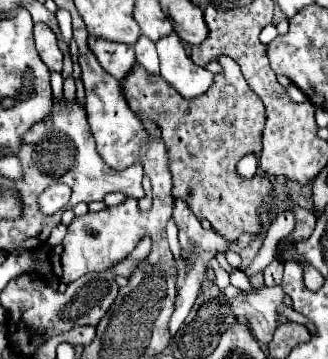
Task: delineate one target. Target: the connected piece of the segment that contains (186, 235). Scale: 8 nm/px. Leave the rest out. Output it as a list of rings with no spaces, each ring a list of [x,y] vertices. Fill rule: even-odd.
[[[175,200],[173,220],[177,222],[177,228],[179,228],[179,244],[181,244],[181,256],[175,260],[175,268],[177,268],[177,300],[175,300],[175,310],[173,310],[173,316],[171,316],[171,322],[169,322],[169,330],[175,336],[177,330],[181,328],[181,324],[185,322],[187,314],[191,312],[197,294],[201,292],[201,286],[203,286],[205,276],[207,276],[207,264],[219,252],[227,252],[229,246],[231,246],[231,240],[223,238],[213,228],[205,230],[201,226],[201,222],[195,218],[195,214],[181,200]]]

